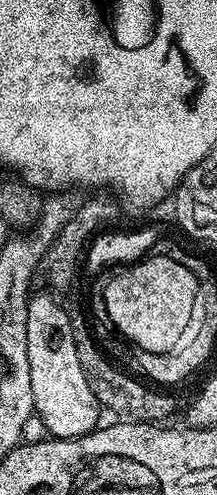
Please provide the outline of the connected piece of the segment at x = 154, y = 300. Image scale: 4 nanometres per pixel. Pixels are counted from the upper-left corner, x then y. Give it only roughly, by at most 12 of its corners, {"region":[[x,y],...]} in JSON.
{"region":[[142,258],[104,283],[133,348],[172,351],[190,321],[194,273]]}

